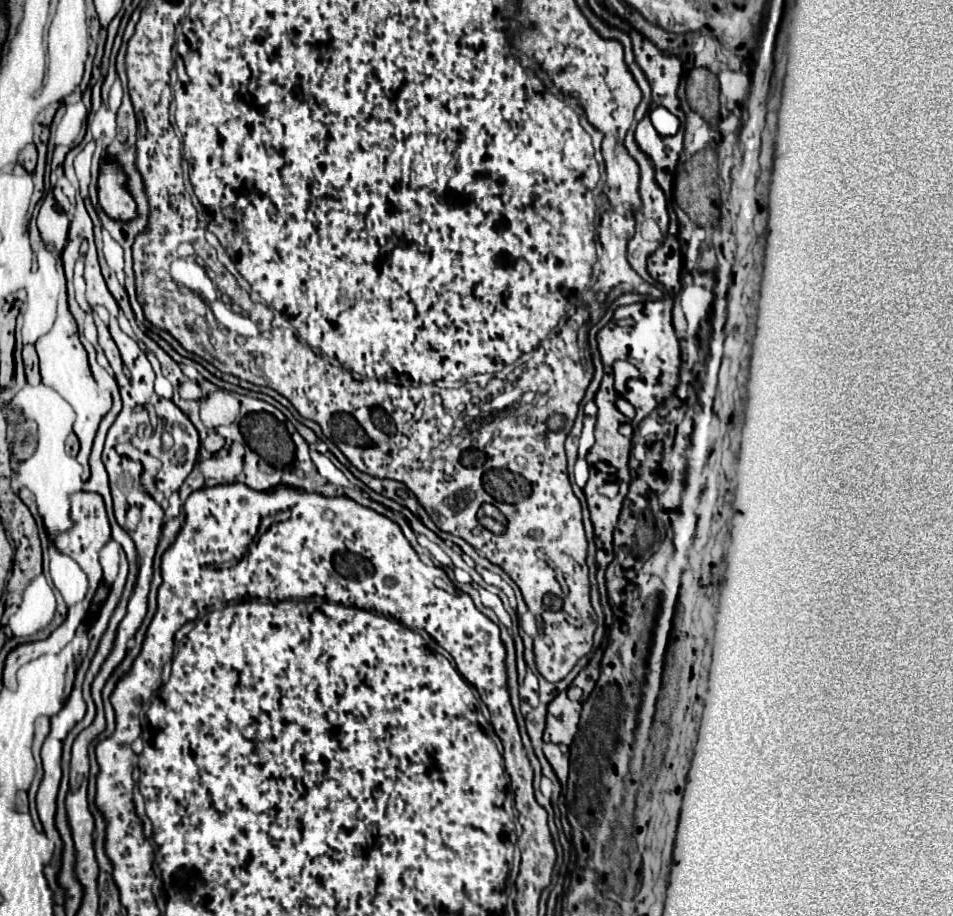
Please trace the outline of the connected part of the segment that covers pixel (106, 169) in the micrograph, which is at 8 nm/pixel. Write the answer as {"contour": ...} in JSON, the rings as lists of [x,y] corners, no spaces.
{"contour":[[[103,164],[99,174],[99,204],[115,220],[135,218],[135,202],[125,188],[125,174],[117,164]]]}

